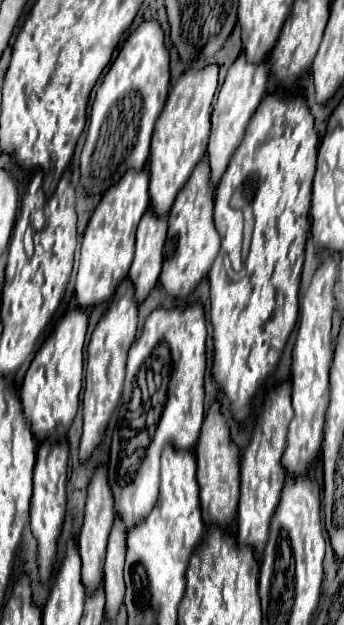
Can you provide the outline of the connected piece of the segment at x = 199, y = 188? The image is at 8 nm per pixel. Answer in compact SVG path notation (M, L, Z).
M203 159L185 187L179 191L169 213L169 237L165 241L165 263L161 271L161 285L171 297L187 297L195 291L199 281L209 273L221 247L219 233L213 225L213 189L209 185L209 165Z

